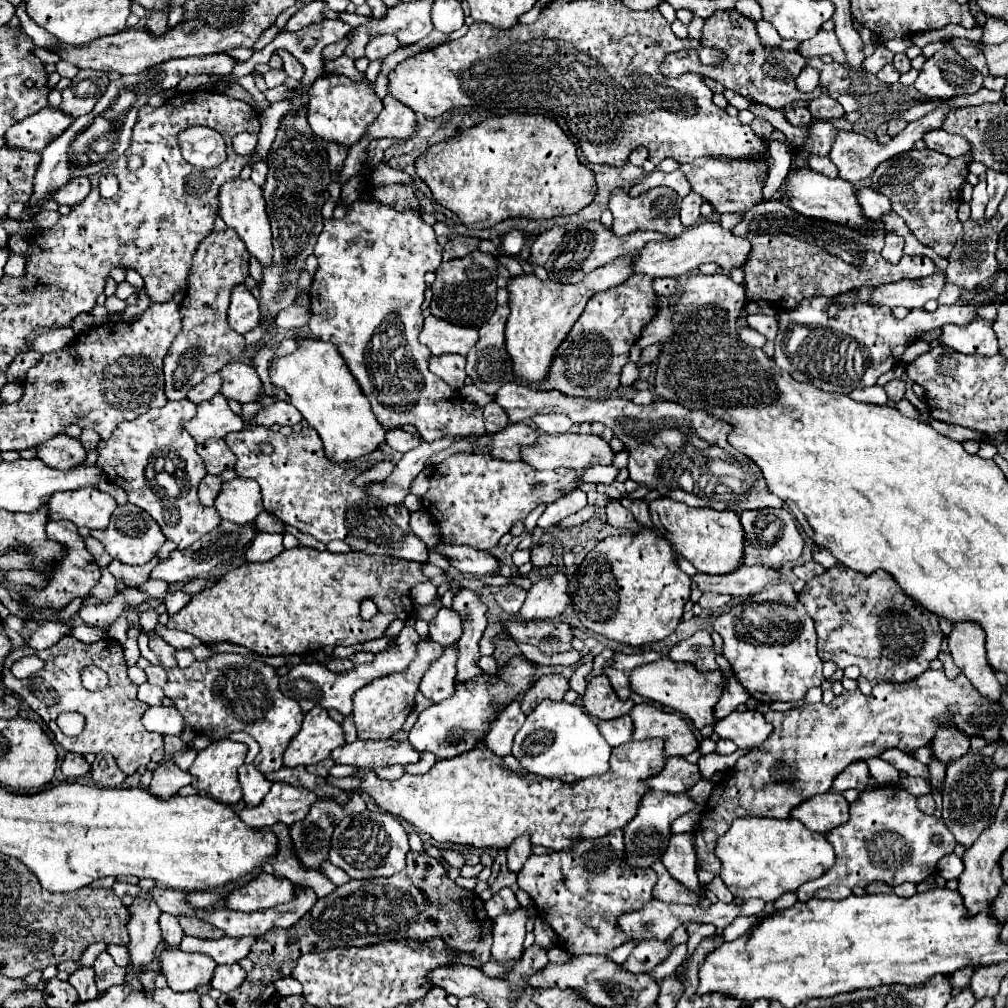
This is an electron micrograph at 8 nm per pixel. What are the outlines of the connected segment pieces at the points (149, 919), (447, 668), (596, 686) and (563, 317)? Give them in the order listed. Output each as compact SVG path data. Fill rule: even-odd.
M140 880L140 894L132 906L128 906L130 910L130 920L128 920L128 932L130 932L130 956L132 956L132 964L144 968L146 964L152 962L156 946L162 942L162 934L160 934L160 926L158 926L158 916L160 916L160 908L156 906L154 898L152 898L152 888L156 886L154 880Z
M458 648L444 650L444 656L430 666L420 682L420 690L432 702L442 702L454 694L454 678L456 678L456 658Z
M604 674L594 676L588 682L586 694L582 696L584 710L596 720L614 720L626 716L634 708L632 700L620 700L608 684L610 682Z
M620 256L598 270L586 274L578 284L558 284L550 280L540 280L536 274L520 274L510 276L508 280L508 294L510 294L510 316L506 322L506 348L514 362L516 378L536 384L546 378L550 362L554 360L554 350L570 332L572 324L580 318L586 302L596 292L604 292L608 288L624 284L632 274L634 256Z

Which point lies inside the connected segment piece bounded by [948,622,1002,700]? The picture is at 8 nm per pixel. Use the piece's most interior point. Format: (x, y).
(966, 641)

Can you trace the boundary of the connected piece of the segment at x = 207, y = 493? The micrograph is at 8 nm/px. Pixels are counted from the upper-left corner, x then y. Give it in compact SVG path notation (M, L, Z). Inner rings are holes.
M210 474L204 476L200 486L198 486L198 500L204 506L214 506L214 498L218 496L220 486L222 486L222 478L220 476L210 476Z

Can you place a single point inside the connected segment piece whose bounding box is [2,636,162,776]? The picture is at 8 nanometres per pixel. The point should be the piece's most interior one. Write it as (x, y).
(113, 724)

